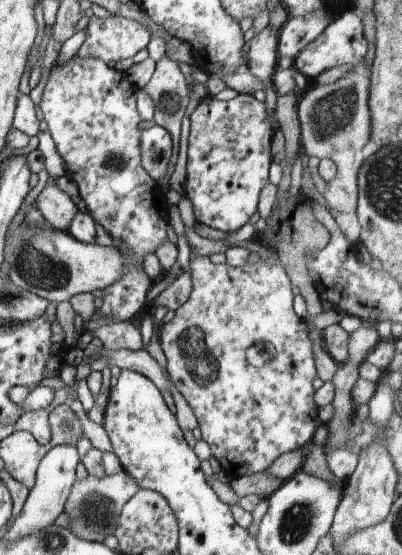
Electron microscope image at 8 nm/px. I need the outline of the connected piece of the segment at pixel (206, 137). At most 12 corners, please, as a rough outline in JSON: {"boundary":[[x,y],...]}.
{"boundary":[[208,94],[189,115],[185,198],[230,233],[258,211],[266,102]]}

